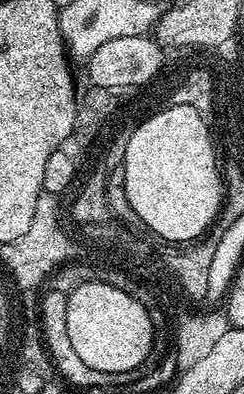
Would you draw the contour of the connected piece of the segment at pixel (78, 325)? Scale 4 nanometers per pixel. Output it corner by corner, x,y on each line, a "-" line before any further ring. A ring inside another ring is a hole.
92,287
85,289
85,293
78,292
77,297
72,297
71,309
67,312
67,332
69,341
75,343
77,357
81,357
85,365
105,373
121,373
124,376
135,373
138,366
149,357
155,339
154,325
151,323
149,313
146,312
145,305
138,307
133,300
117,297
109,289

